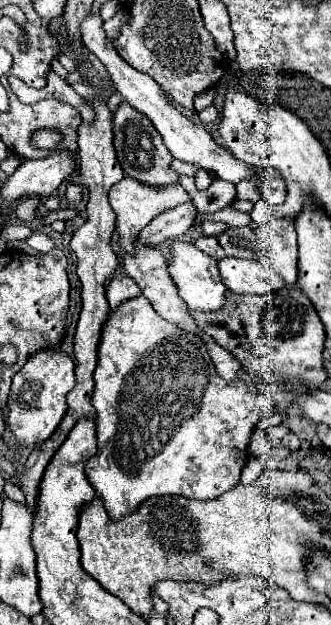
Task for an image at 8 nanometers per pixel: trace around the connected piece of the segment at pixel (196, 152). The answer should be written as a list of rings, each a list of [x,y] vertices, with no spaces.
[[[87,16],[81,24],[81,32],[83,32],[83,40],[85,40],[85,46],[91,48],[99,60],[105,64],[105,68],[109,70],[113,82],[115,82],[115,88],[123,94],[123,98],[137,110],[141,110],[151,122],[153,126],[159,130],[159,134],[163,136],[165,140],[165,146],[169,148],[171,156],[177,158],[177,160],[183,160],[183,162],[191,162],[191,164],[199,164],[201,168],[205,168],[207,172],[221,178],[221,180],[227,180],[227,182],[241,182],[243,178],[249,178],[253,172],[257,172],[257,168],[251,168],[247,166],[245,162],[241,160],[235,160],[231,156],[229,150],[221,148],[213,136],[205,130],[205,126],[201,126],[199,122],[191,120],[189,116],[185,116],[171,100],[169,96],[165,94],[165,90],[153,80],[149,78],[147,74],[141,74],[137,72],[133,66],[129,66],[119,54],[117,50],[113,48],[113,40],[107,38],[107,34],[103,32],[103,22],[99,16]]]

